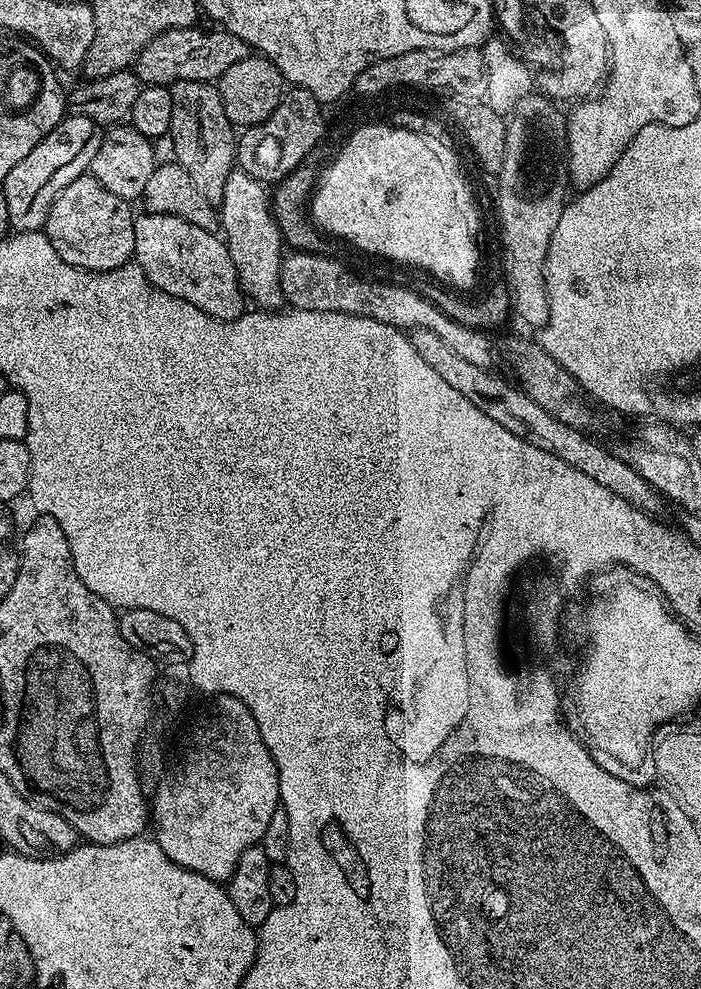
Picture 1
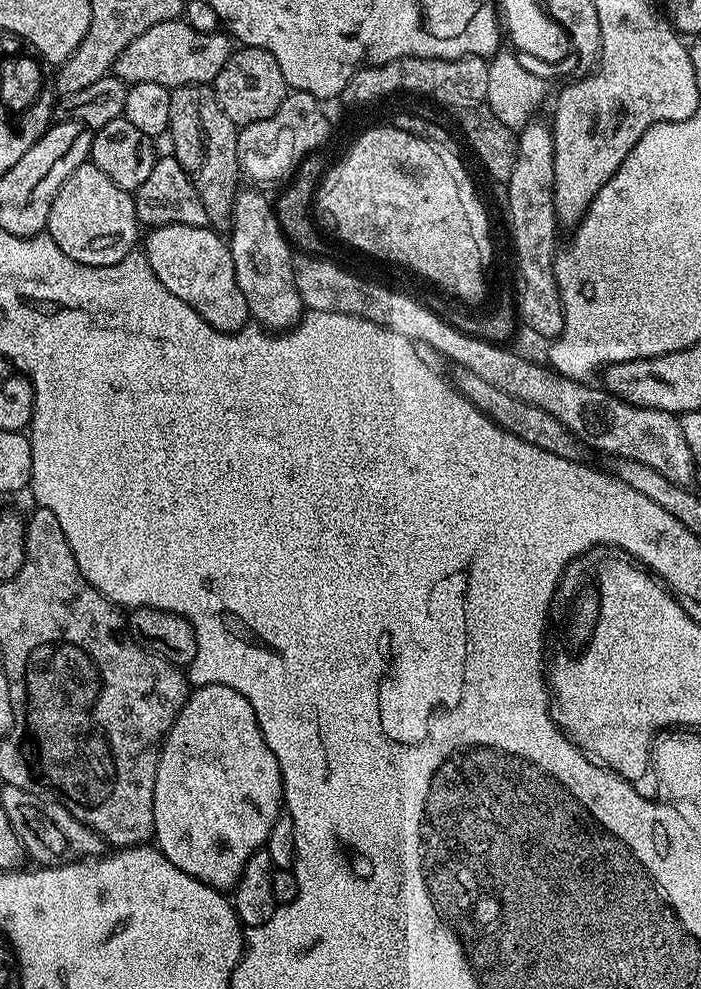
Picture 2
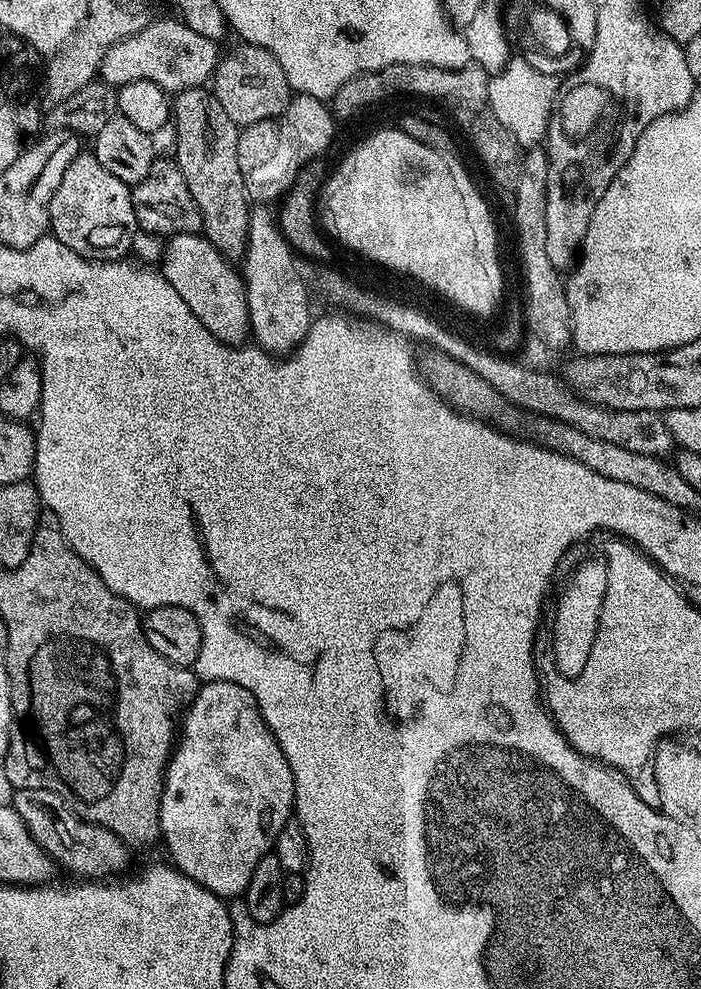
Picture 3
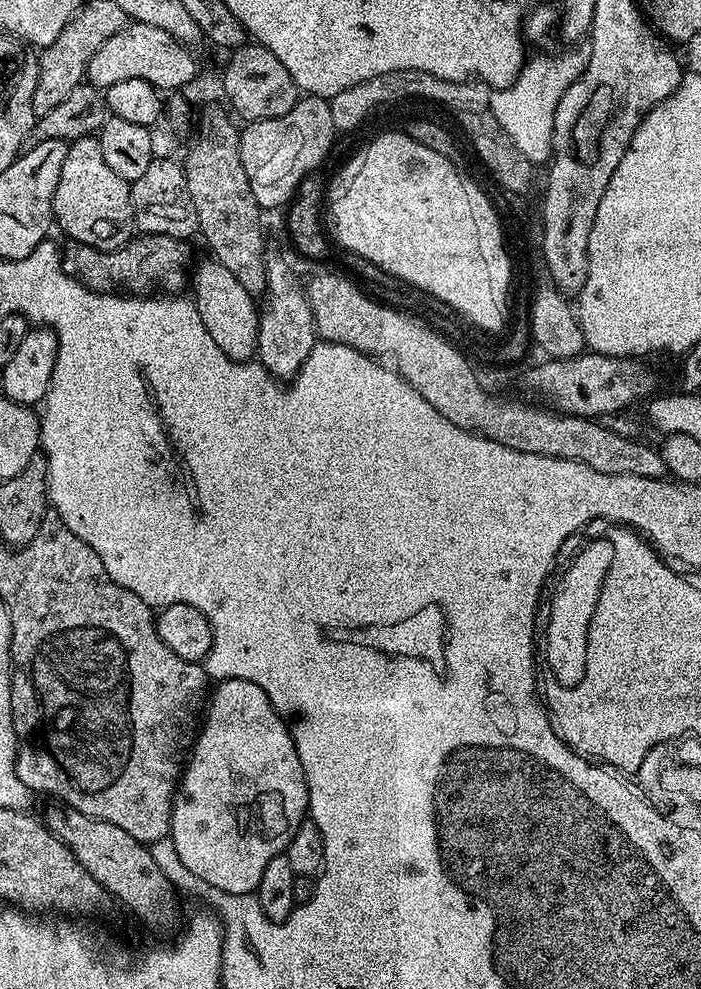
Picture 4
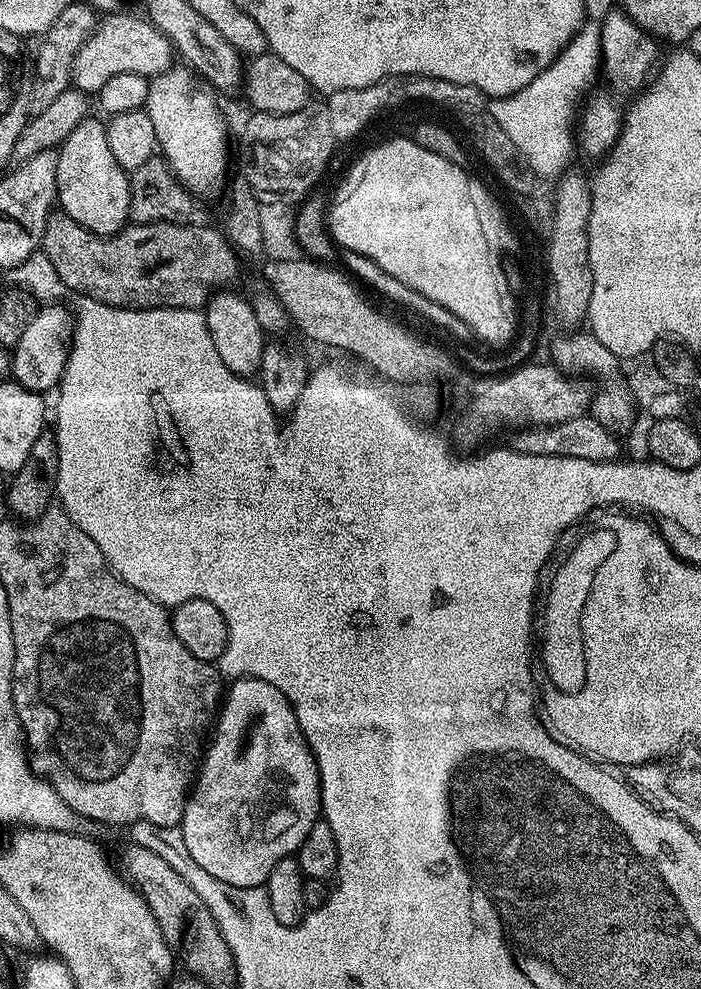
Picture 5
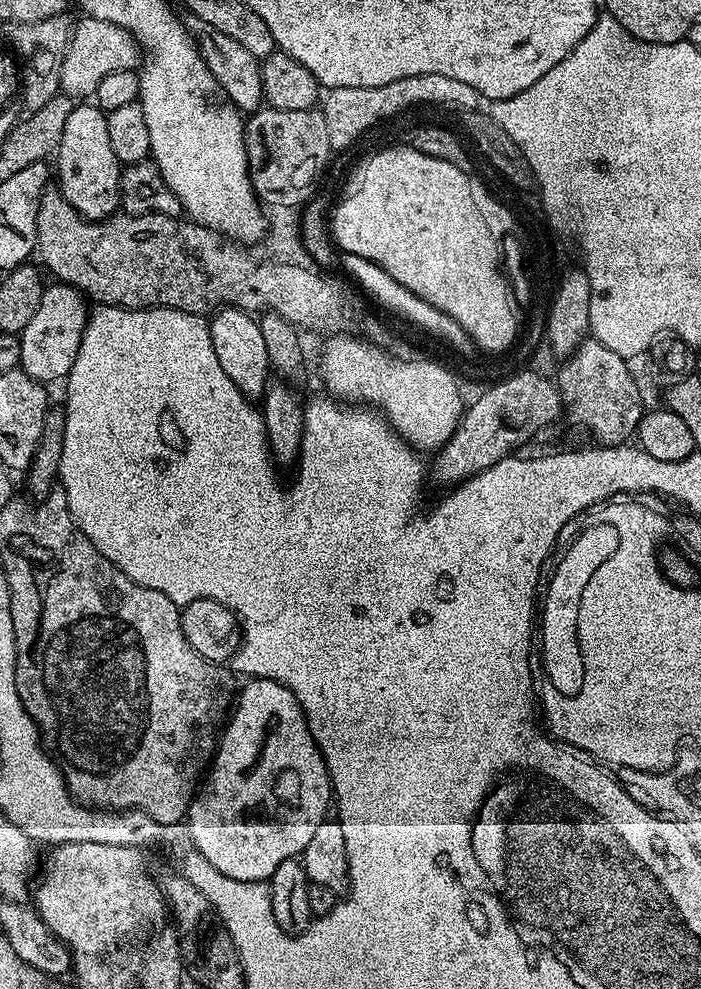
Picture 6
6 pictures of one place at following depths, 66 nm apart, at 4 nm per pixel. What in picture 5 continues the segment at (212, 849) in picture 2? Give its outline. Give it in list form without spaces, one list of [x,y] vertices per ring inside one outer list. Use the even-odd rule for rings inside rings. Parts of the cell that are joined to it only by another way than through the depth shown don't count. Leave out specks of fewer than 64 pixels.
[[[252,676],[233,679],[229,684],[232,685],[229,688],[227,685],[226,695],[223,697],[222,707],[219,709],[218,719],[215,721],[214,731],[210,736],[210,743],[203,753],[194,787],[191,789],[188,801],[184,803],[184,813],[178,825],[178,836],[179,839],[186,842],[186,850],[190,854],[190,858],[194,858],[194,862],[198,862],[198,866],[202,866],[202,870],[206,870],[206,874],[210,874],[218,882],[226,882],[235,888],[259,888],[267,885],[270,870],[274,870],[274,866],[278,866],[278,862],[282,862],[282,858],[299,853],[306,834],[310,834],[310,830],[316,825],[317,819],[321,815],[320,775],[312,752],[308,749],[306,738],[298,726],[298,718],[294,714],[292,704],[284,697],[282,690],[270,686],[270,682],[255,680]]]

